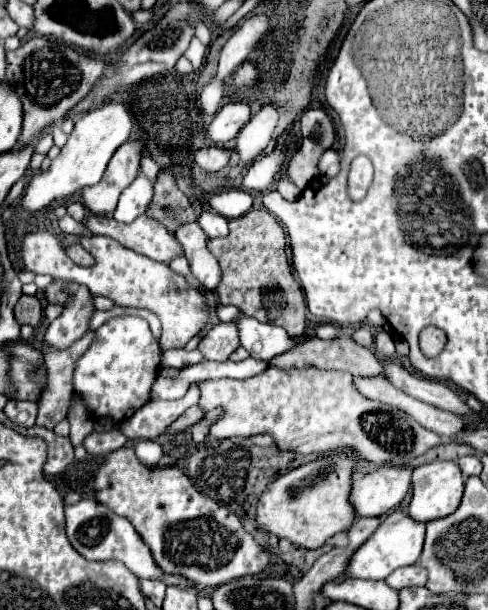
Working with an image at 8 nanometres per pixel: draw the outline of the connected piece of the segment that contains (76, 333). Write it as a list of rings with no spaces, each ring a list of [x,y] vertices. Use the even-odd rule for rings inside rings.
[[[56,279],[52,287],[46,291],[46,299],[50,303],[64,303],[66,309],[60,319],[54,319],[46,330],[46,343],[64,349],[70,347],[72,341],[80,339],[88,331],[88,321],[94,311],[92,295],[84,291],[84,287],[76,287],[72,283],[64,283]]]

